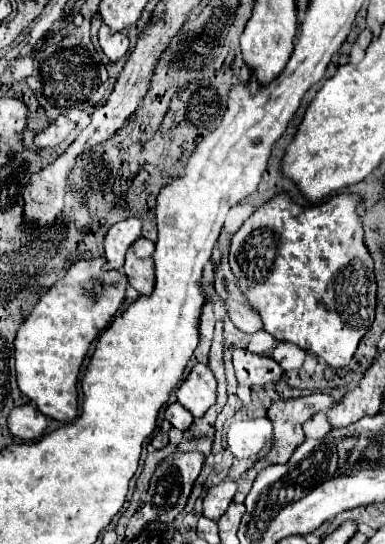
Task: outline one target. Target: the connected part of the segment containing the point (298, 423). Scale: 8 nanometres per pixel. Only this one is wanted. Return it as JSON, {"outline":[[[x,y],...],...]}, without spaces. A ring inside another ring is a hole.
{"outline":[[[313,393],[313,395],[305,395],[305,397],[297,397],[297,399],[275,401],[275,403],[269,407],[269,411],[267,411],[269,421],[273,423],[275,443],[273,443],[273,447],[271,447],[269,455],[261,457],[261,459],[253,465],[253,469],[249,469],[249,471],[247,471],[247,473],[245,473],[245,475],[237,481],[237,495],[235,495],[235,503],[243,503],[243,501],[245,501],[247,493],[251,491],[251,485],[253,485],[253,481],[255,481],[257,473],[259,473],[263,467],[277,465],[277,463],[287,463],[287,461],[289,461],[289,457],[293,455],[293,451],[295,451],[295,449],[303,443],[303,439],[305,439],[305,433],[303,433],[303,423],[305,423],[305,421],[309,421],[315,413],[319,413],[319,411],[323,411],[323,409],[331,409],[331,407],[335,407],[335,403],[337,403],[337,399],[335,399],[333,395],[327,395],[327,393]]]}

